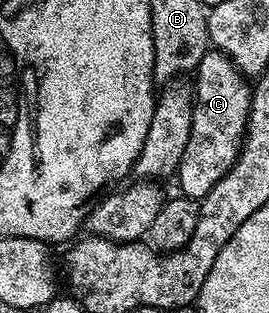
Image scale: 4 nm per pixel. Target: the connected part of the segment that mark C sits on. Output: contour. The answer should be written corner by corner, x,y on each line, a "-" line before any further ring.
211,49
204,53
200,65
193,76
192,86
194,89
194,112
192,113
192,134
188,136
188,146
184,148
184,157
180,161
176,172
178,187
187,199
201,200
232,169
232,165
238,159
242,151
242,141
246,137
246,125
250,122
250,96
252,94
251,84
247,76
238,70
238,66
217,49

